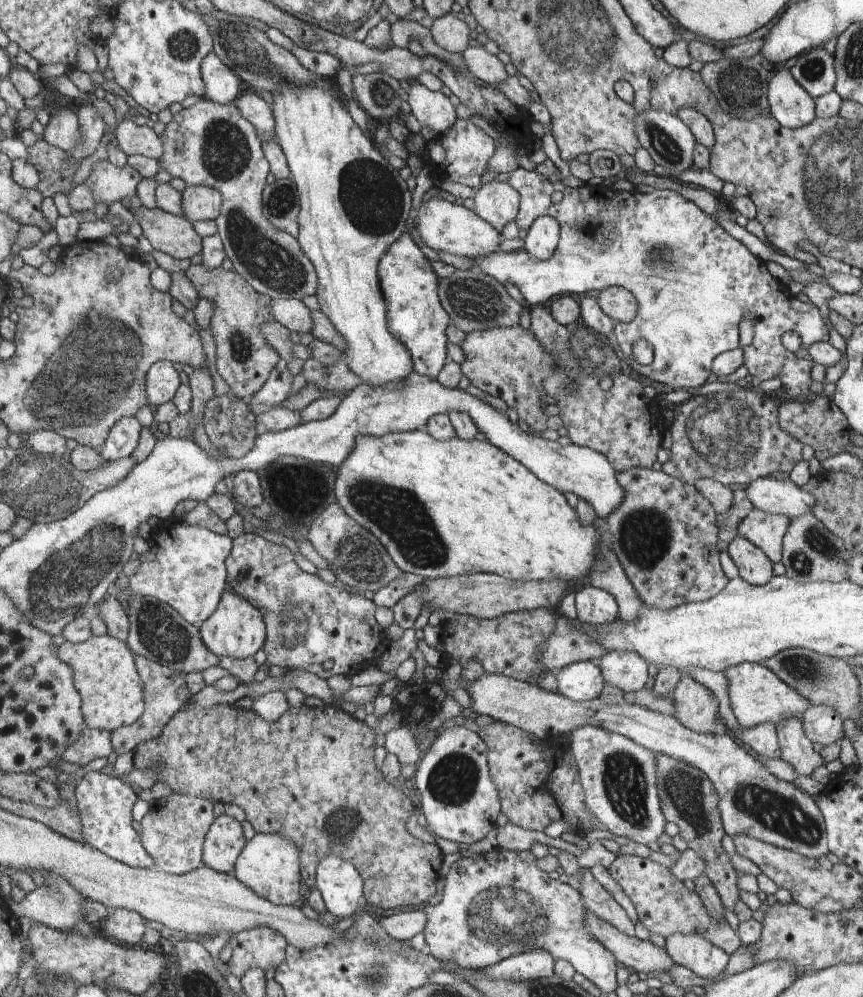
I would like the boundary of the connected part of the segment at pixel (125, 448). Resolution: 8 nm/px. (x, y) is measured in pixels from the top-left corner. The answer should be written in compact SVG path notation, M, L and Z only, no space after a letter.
M136 416L120 420L120 423L112 428L106 443L98 450L100 456L105 461L118 461L131 457L138 447L142 430L144 430L144 420L138 420Z

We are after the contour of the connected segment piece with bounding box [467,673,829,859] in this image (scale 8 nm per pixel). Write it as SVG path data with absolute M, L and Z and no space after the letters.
M485 673L476 682L469 683L467 694L473 711L491 720L512 724L542 742L556 741L559 736L574 732L580 726L596 726L631 738L654 753L676 758L699 769L719 793L723 828L732 838L735 835L750 836L814 859L829 854L827 826L822 812L816 806L816 797L809 796L790 782L775 778L727 730L716 734L698 733L688 729L676 717L655 712L646 706L625 702L610 704L600 698L572 701L559 693L548 692L538 685L502 674Z

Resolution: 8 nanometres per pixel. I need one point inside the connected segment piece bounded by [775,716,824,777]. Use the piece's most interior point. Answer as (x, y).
(795, 749)

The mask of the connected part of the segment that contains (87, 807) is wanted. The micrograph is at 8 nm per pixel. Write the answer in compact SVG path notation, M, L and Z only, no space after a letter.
M90 770L77 783L75 790L84 843L131 867L154 867L154 860L132 827L132 808L138 797L132 788L115 776Z

